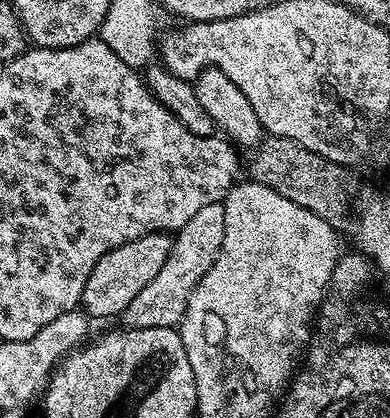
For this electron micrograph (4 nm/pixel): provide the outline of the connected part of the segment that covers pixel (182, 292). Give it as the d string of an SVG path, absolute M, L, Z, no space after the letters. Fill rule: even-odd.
M222 203L207 204L200 212L195 212L183 228L176 231L173 238L171 256L167 256L167 264L159 271L159 276L127 304L127 308L119 315L122 327L134 330L135 328L167 328L176 327L180 323L183 312L187 308L187 300L191 292L207 276L211 264L219 256L223 248L223 236L225 235L225 223L227 221L227 210Z

